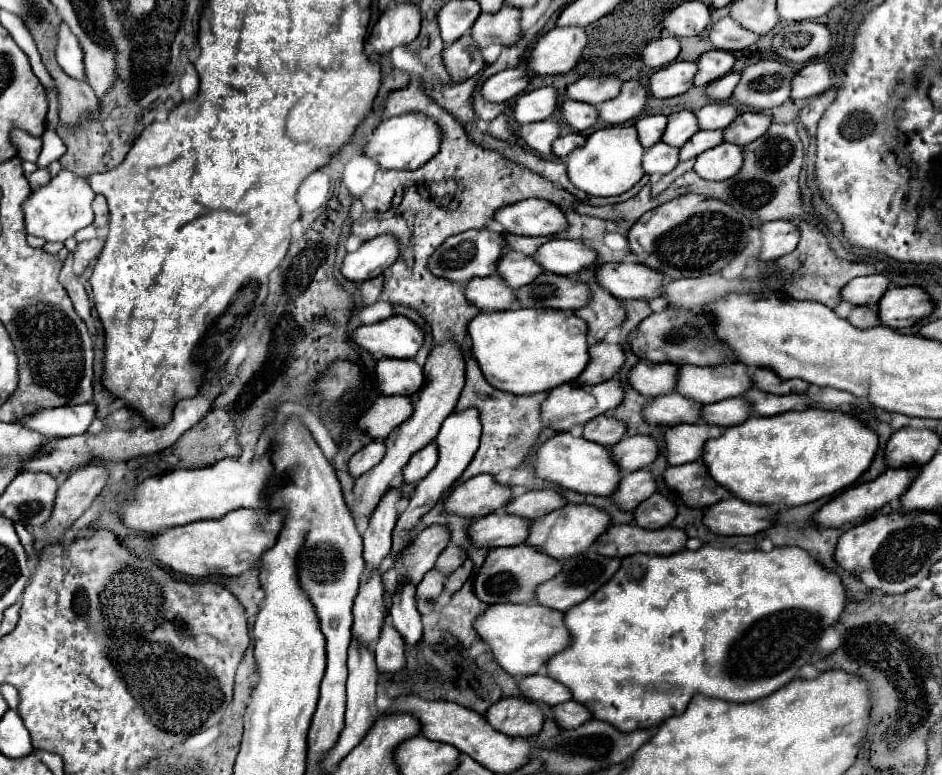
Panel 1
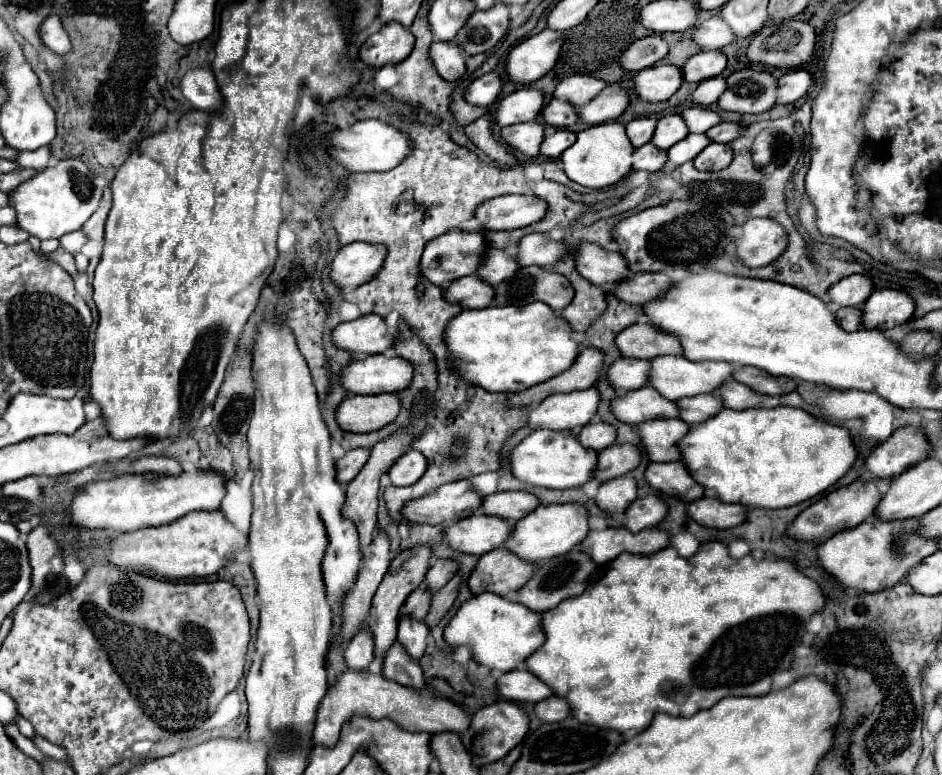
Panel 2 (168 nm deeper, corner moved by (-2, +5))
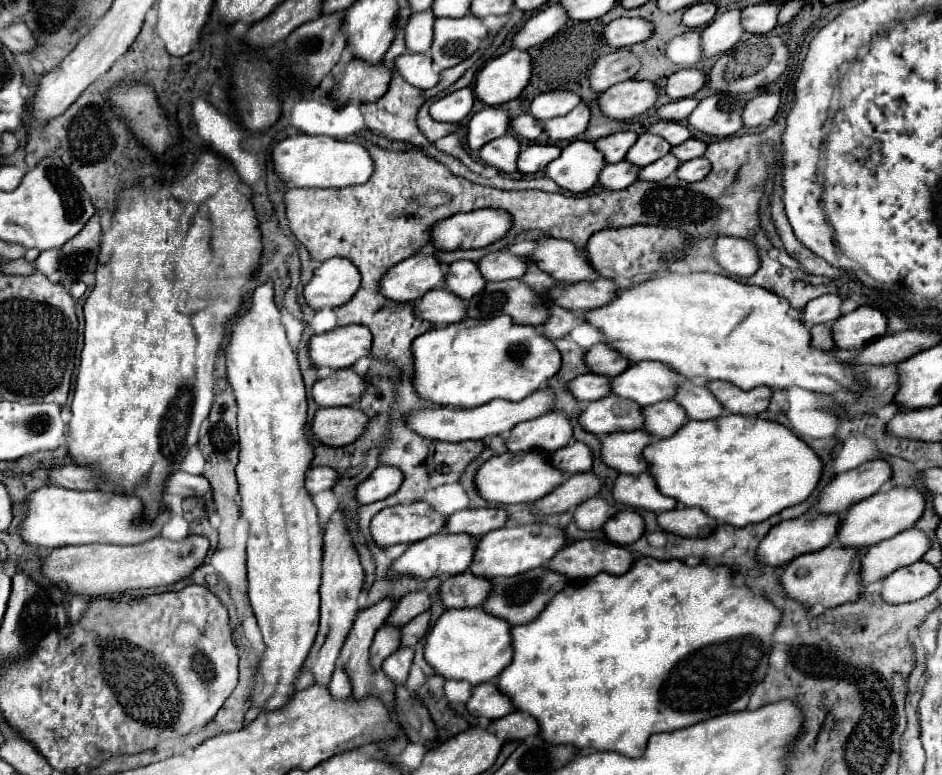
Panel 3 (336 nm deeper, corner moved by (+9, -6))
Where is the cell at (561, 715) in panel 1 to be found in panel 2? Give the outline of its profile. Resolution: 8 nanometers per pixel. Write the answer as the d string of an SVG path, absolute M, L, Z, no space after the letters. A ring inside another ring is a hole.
M550 696L546 700L540 700L534 706L534 712L542 722L554 722L554 720L568 718L570 716L570 706L568 706L566 700L560 700L558 696Z

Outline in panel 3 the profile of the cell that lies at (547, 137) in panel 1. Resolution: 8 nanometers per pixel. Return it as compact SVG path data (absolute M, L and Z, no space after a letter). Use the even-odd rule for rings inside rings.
M503 135L499 139L493 139L491 143L483 145L479 151L479 159L485 165L497 167L505 173L517 171L517 157L519 157L521 143L513 135Z

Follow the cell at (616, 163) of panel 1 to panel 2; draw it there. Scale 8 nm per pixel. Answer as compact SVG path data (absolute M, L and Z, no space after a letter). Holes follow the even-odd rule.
M596 124L596 126L588 126L586 130L578 132L578 140L562 152L560 160L564 166L564 172L570 180L594 188L594 190L602 190L608 188L616 182L620 182L626 174L630 174L630 164L632 164L632 154L634 154L634 146L630 146L630 140L624 132L622 124Z

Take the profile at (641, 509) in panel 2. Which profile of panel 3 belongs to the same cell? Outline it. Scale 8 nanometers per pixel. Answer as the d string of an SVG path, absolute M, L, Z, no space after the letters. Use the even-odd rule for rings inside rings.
M625 509L607 521L603 531L609 541L617 545L631 545L645 533L645 523L637 511Z

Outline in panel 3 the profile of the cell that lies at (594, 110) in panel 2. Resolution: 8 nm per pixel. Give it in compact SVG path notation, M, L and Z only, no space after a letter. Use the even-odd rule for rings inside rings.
M579 103L571 113L547 121L543 123L543 127L551 141L573 141L585 133L589 117L591 117L589 107L585 103Z

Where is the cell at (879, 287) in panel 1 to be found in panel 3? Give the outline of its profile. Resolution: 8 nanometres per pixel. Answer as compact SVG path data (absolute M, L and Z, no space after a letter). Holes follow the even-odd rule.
M821 295L809 301L803 309L803 323L813 327L817 323L833 323L841 317L841 295Z

